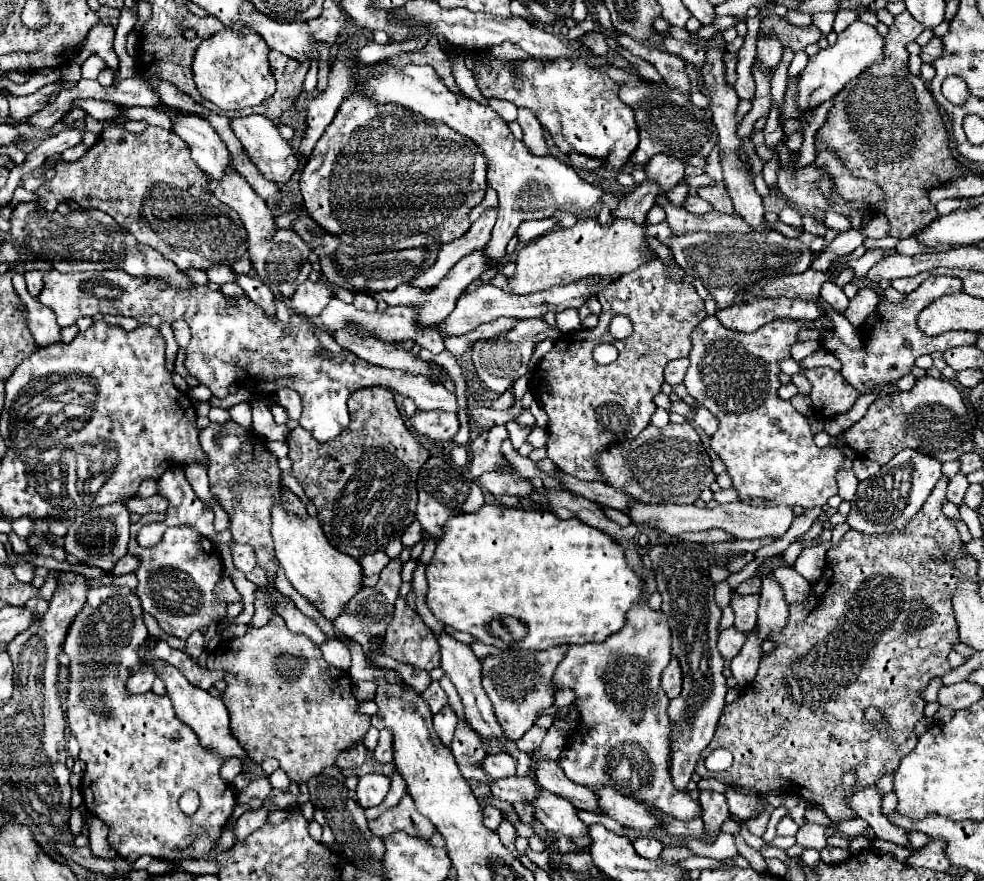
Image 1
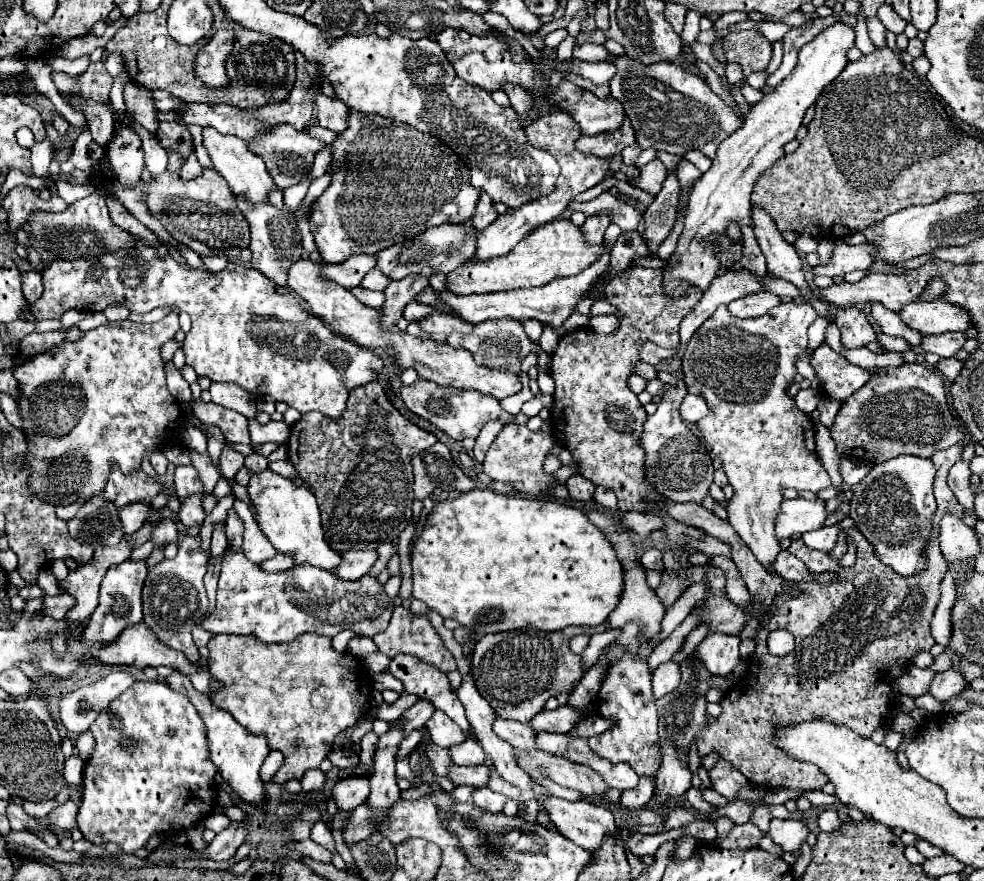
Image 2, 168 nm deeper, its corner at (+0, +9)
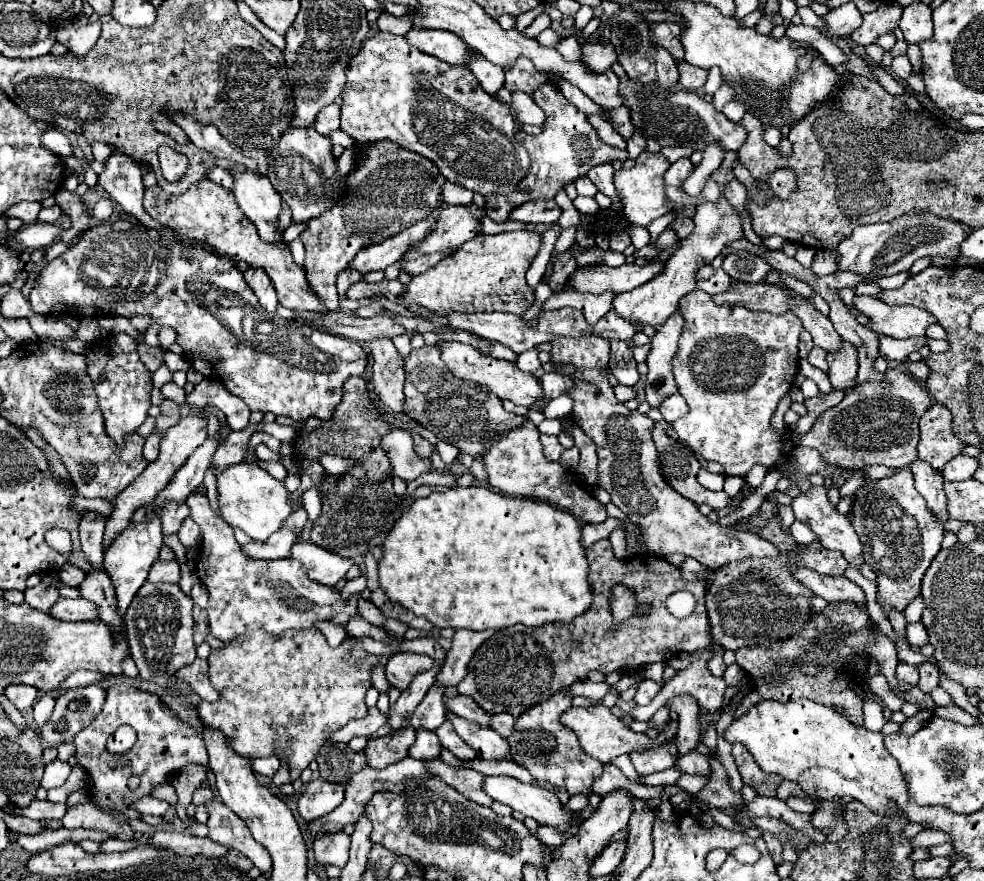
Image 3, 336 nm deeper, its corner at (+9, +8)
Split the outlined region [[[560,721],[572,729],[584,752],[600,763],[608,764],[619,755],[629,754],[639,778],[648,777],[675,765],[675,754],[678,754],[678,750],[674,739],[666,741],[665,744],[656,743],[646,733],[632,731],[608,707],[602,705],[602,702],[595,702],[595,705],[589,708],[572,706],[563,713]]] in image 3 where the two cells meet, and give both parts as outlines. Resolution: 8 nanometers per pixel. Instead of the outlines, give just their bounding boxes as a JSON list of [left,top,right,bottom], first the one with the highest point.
[[560,702,664,763],[629,740,678,778]]

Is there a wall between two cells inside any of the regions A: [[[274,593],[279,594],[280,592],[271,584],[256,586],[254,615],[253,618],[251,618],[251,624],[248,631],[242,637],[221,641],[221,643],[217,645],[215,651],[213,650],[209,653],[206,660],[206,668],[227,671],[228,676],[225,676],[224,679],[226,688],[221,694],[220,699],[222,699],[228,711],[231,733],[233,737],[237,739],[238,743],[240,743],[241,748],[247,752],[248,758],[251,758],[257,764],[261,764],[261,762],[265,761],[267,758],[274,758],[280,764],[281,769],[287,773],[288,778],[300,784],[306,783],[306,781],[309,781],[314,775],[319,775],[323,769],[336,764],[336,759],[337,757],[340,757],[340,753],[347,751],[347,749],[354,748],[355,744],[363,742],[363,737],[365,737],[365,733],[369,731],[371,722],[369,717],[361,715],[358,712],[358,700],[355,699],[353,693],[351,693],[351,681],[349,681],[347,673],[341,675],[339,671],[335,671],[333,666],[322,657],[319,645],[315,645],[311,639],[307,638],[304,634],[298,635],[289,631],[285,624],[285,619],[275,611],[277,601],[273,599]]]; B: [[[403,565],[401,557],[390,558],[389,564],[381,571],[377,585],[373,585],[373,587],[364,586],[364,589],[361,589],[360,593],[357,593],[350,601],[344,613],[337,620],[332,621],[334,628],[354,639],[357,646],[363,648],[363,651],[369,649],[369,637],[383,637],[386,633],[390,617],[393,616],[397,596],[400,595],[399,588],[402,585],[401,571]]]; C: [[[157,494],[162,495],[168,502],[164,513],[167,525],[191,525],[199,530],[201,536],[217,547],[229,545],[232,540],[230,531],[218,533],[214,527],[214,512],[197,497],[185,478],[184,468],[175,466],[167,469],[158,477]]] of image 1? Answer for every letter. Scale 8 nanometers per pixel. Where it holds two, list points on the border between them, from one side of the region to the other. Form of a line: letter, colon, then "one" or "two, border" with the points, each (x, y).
A: two, border (277, 615), (263, 626), (249, 627)
B: one
C: one

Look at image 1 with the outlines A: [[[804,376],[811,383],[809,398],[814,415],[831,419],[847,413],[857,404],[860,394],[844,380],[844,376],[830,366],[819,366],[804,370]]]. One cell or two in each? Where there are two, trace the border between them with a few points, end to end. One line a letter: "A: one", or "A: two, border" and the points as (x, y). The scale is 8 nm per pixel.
A: one

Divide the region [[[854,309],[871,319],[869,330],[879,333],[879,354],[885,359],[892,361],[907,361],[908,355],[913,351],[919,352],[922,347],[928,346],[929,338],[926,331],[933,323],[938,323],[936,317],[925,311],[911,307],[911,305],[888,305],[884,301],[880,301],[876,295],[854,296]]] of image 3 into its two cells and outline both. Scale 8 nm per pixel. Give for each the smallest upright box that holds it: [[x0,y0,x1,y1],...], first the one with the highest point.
[[854,295,938,339],[879,336,929,361]]

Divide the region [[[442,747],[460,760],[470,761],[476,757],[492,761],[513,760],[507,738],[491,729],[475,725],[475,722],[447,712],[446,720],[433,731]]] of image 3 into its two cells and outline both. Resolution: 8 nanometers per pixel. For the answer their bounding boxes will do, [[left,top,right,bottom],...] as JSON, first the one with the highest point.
[[446,712,513,760],[433,720,477,761]]

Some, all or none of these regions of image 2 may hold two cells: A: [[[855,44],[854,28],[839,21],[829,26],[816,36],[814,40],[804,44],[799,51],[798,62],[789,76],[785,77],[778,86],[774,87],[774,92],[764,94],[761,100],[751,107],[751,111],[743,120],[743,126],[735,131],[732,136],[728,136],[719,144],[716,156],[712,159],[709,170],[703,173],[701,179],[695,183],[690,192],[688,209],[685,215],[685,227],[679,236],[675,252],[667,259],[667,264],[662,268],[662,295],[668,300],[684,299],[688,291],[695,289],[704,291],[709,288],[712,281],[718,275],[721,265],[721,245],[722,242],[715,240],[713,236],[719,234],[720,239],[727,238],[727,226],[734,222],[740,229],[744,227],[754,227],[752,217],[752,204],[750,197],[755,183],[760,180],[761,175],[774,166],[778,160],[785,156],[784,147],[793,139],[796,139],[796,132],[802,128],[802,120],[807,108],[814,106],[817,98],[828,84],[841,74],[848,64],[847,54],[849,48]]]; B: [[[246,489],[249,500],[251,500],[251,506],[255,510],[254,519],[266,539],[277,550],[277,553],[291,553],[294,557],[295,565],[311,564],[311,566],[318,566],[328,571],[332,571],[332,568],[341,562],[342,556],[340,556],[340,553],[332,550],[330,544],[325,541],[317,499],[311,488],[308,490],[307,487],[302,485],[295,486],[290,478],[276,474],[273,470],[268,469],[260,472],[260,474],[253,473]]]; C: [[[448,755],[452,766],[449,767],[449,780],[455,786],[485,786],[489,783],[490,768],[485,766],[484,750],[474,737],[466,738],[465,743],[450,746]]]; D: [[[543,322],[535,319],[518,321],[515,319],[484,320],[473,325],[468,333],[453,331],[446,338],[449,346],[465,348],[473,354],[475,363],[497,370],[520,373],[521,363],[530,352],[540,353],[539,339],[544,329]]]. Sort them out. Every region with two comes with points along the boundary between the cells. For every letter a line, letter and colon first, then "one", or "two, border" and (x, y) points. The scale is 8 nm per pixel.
A: one
B: one
C: two, border (483, 764), (467, 765), (452, 765)
D: two, border (522, 321), (525, 333), (538, 345)

